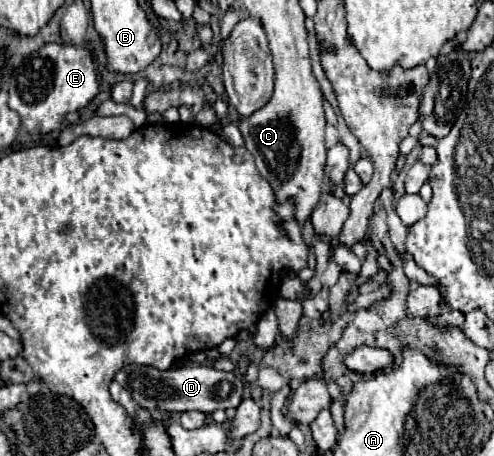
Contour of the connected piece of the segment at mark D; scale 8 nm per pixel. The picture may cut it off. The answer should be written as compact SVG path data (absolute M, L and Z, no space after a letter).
M126 365L114 377L126 391L130 391L132 399L144 409L162 409L166 413L184 413L184 411L202 411L210 415L216 409L238 407L242 401L242 379L236 373L218 371L210 365L186 365L186 367L170 367L160 371L148 365Z

